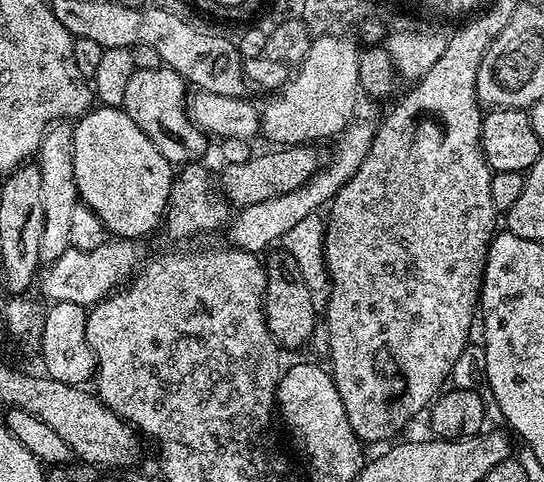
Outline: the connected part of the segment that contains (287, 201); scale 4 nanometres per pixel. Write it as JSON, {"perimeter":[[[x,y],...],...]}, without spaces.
{"perimeter":[[[341,159],[341,163],[337,162],[337,167],[328,162],[305,186],[286,195],[275,197],[271,201],[259,201],[255,205],[240,208],[232,216],[231,226],[228,228],[229,235],[233,238],[230,240],[236,246],[243,248],[244,251],[254,253],[261,253],[264,247],[271,246],[273,242],[276,244],[281,241],[289,229],[294,228],[299,221],[303,221],[309,214],[320,212],[322,210],[320,207],[324,203],[326,206],[333,196],[341,191],[342,187],[349,182],[345,178],[345,171],[349,171],[349,163],[345,163],[345,159]]]}

